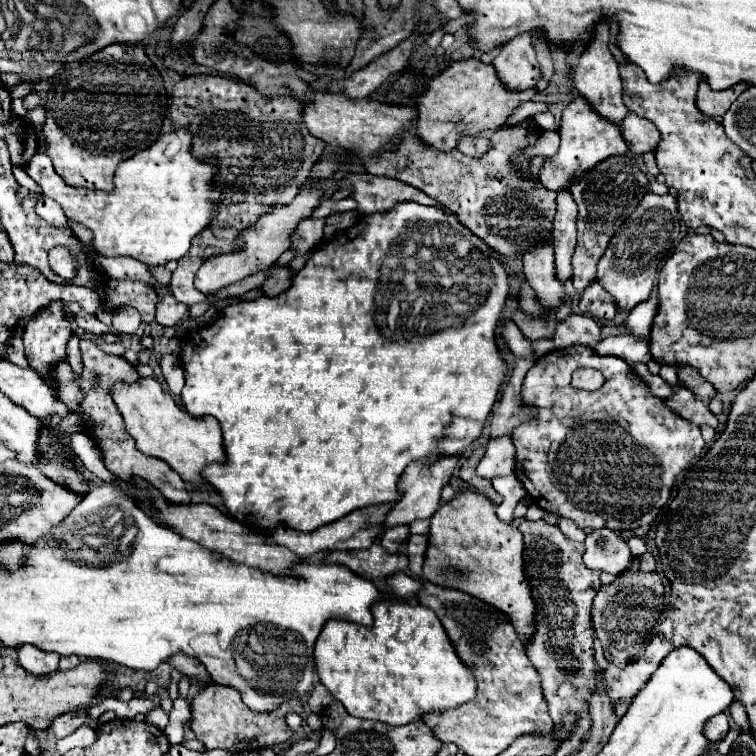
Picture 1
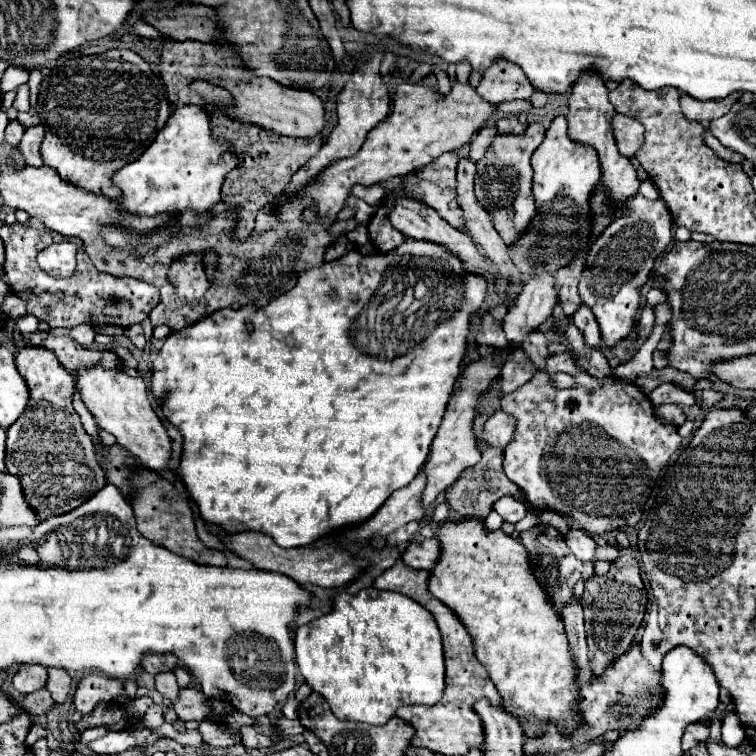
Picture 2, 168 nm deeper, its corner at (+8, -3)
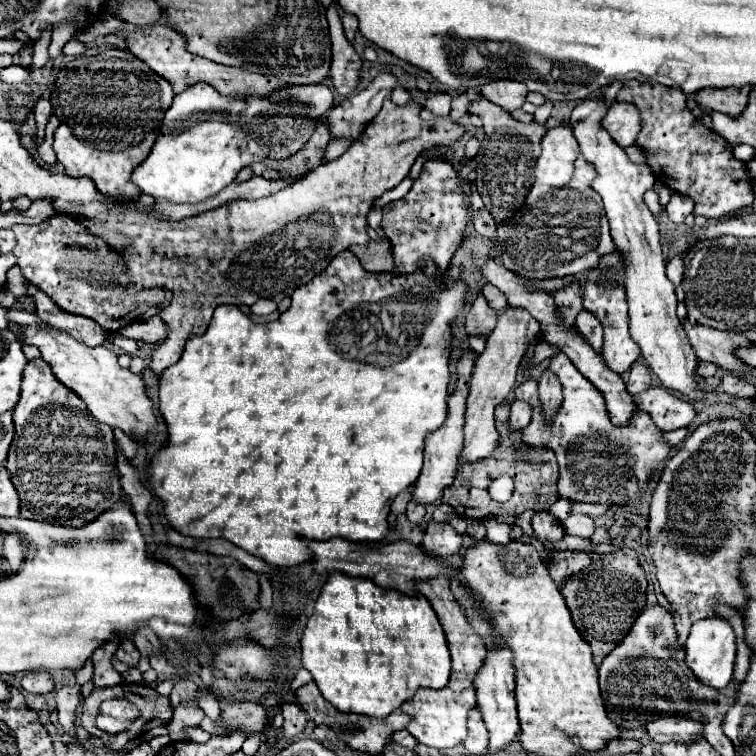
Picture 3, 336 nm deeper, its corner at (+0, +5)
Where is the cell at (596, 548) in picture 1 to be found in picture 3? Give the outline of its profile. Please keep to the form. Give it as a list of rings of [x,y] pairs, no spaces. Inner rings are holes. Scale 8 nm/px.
[[[570,515],[562,523],[562,527],[568,535],[576,535],[576,537],[584,537],[584,539],[592,537],[592,533],[594,533],[594,523],[588,515]]]

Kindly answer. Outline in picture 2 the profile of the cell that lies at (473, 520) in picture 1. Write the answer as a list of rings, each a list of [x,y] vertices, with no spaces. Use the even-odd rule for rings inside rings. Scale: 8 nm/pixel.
[[[478,517],[446,521],[440,525],[436,537],[440,541],[440,557],[434,569],[430,569],[428,591],[454,609],[454,613],[466,623],[466,629],[474,639],[476,657],[488,669],[492,683],[504,699],[504,709],[520,719],[526,737],[538,737],[548,721],[554,721],[560,729],[570,733],[580,725],[580,715],[576,711],[580,695],[576,685],[576,665],[568,651],[562,619],[552,613],[548,597],[544,597],[540,585],[536,585],[524,545],[520,545],[516,537],[506,535],[502,529],[488,531]]]

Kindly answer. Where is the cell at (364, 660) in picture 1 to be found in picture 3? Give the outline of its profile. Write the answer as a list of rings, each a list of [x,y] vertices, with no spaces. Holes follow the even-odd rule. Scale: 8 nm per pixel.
[[[334,571],[328,581],[322,587],[320,597],[314,603],[314,613],[308,617],[304,635],[302,635],[302,665],[304,669],[308,669],[320,689],[320,693],[324,695],[326,701],[330,701],[336,709],[340,709],[342,713],[360,713],[360,715],[368,715],[368,717],[388,717],[394,709],[398,709],[404,701],[408,701],[412,697],[412,693],[416,693],[416,689],[420,687],[430,687],[430,689],[442,689],[448,683],[450,677],[450,653],[448,653],[448,645],[444,641],[444,633],[438,625],[438,617],[434,613],[434,609],[428,605],[426,597],[408,597],[396,589],[382,589],[378,585],[374,585],[368,579],[360,579],[360,577],[350,577],[344,575],[340,571]]]

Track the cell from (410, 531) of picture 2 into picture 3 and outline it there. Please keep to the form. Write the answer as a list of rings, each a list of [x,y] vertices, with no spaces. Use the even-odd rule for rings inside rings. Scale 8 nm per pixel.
[[[410,501],[406,515],[408,515],[408,519],[410,519],[414,525],[418,525],[418,523],[422,523],[422,519],[424,519],[424,515],[426,515],[426,507],[420,505],[420,503]]]

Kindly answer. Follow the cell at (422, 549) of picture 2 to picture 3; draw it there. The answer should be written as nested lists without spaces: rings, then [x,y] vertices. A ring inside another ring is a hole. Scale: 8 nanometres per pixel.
[[[430,521],[424,531],[422,547],[426,553],[430,553],[434,557],[448,557],[448,555],[454,555],[460,551],[462,535],[456,533],[450,523]]]

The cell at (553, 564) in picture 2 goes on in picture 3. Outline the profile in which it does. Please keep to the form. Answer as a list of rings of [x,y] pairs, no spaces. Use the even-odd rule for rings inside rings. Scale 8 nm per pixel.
[[[536,511],[532,517],[532,527],[538,541],[558,541],[564,537],[564,529],[556,517],[548,511]]]

